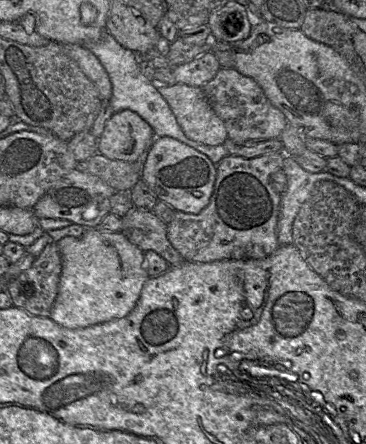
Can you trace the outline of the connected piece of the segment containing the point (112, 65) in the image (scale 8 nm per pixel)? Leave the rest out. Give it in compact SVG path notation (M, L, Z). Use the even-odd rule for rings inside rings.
M106 31L97 42L82 45L88 48L100 61L109 75L112 84L112 96L109 101L113 113L132 110L142 117L153 129L155 137L172 137L205 154L217 167L225 156L229 155L223 144L208 146L189 139L181 129L168 102L160 92L141 73L139 56L130 49L124 48Z

